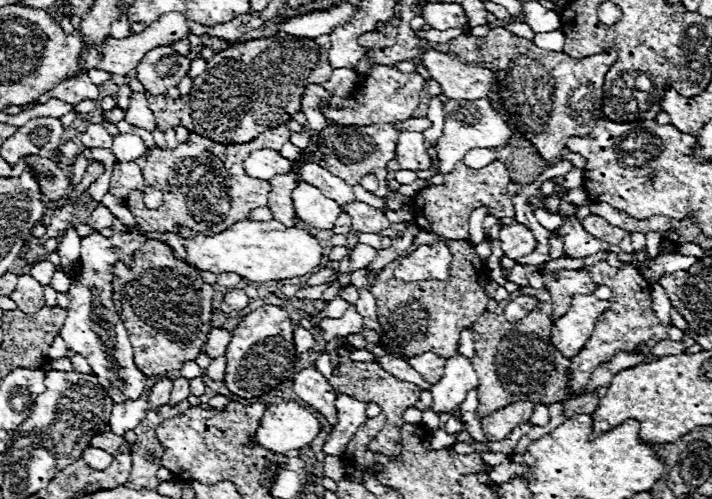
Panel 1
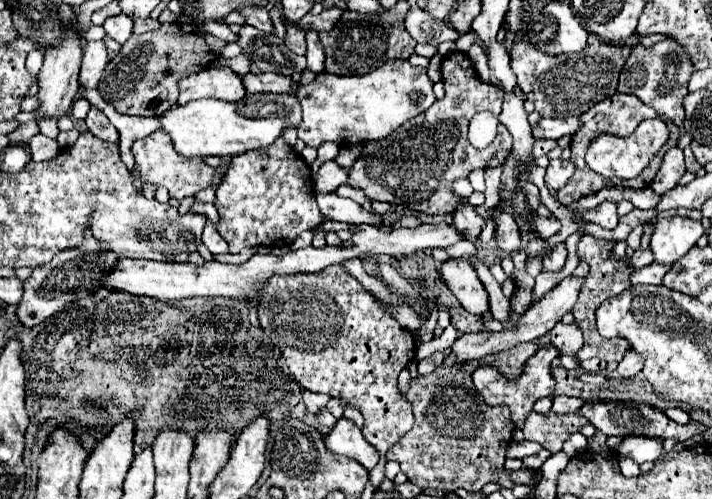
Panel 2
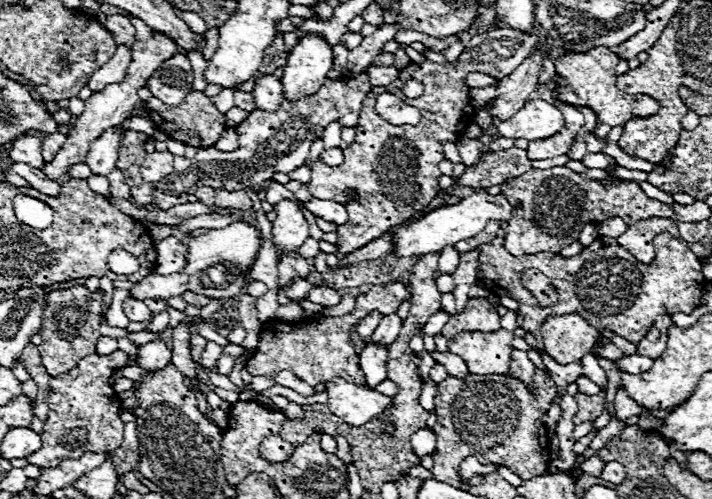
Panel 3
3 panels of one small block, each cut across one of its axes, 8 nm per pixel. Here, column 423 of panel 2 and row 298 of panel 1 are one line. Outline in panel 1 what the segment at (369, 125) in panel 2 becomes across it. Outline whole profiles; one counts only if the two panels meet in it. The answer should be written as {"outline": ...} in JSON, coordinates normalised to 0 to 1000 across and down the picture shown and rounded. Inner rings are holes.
{"outline":[[[132,465],[115,477],[115,505],[110,517],[110,565],[98,569],[98,613],[93,617],[96,637],[84,661],[84,677],[93,685],[93,693],[124,721],[132,754],[152,786],[157,806],[169,810],[174,802],[194,802],[205,790],[205,754],[188,729],[180,665],[157,605],[160,529],[166,521],[180,521],[183,513],[188,513],[191,501],[197,501],[197,493],[205,485],[208,481],[191,465],[160,469],[157,477],[146,477],[143,469]]]}

